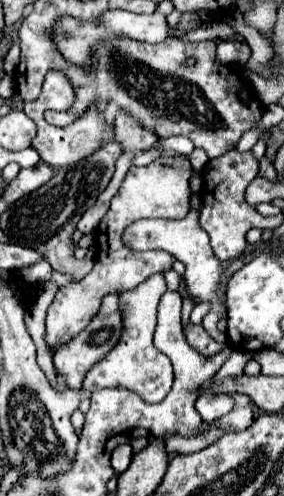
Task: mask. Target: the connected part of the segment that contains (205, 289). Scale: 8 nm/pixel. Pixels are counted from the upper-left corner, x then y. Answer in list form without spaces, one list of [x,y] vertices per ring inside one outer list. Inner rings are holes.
[[[194,196],[194,198],[190,200],[190,212],[188,212],[184,218],[176,218],[176,220],[170,220],[170,218],[156,218],[156,220],[138,220],[138,222],[132,222],[132,224],[124,230],[122,242],[124,242],[128,248],[138,250],[138,252],[144,252],[144,250],[166,250],[166,252],[170,252],[176,260],[184,262],[184,266],[186,266],[184,282],[186,282],[188,296],[190,296],[194,302],[208,302],[208,304],[210,304],[210,312],[204,316],[202,326],[212,334],[214,340],[224,342],[226,336],[216,330],[216,324],[218,324],[218,320],[226,314],[226,306],[224,306],[224,302],[220,300],[222,278],[226,276],[226,270],[222,268],[220,260],[214,256],[214,252],[212,252],[212,248],[210,248],[208,234],[202,230],[200,222],[198,222],[200,210],[202,210],[202,200],[200,200],[200,196]]]

